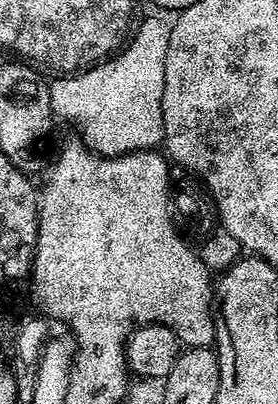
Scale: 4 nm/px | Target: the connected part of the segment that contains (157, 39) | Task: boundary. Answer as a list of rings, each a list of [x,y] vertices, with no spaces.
[[[144,18],[138,26],[139,22],[119,52],[83,72],[53,77],[48,88],[53,115],[57,119],[65,118],[66,121],[73,122],[80,129],[79,137],[84,145],[96,154],[103,154],[105,158],[117,158],[120,154],[129,154],[135,150],[155,150],[164,141],[162,88],[166,48],[170,44],[170,26],[160,18]]]

